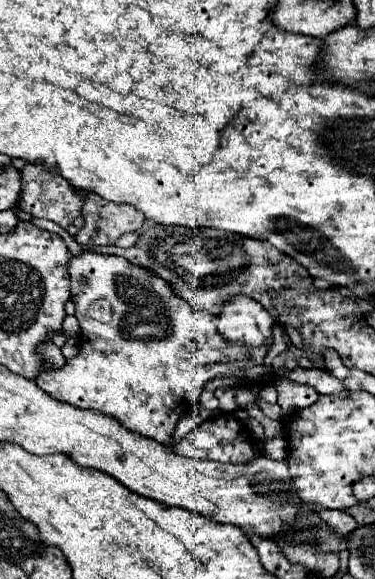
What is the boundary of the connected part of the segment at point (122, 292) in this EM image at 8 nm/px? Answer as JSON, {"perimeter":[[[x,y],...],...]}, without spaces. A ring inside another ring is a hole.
{"perimeter":[[[84,251],[76,257],[72,255],[70,265],[68,265],[68,275],[70,275],[72,301],[76,305],[74,315],[82,329],[82,347],[80,347],[80,353],[74,359],[68,359],[62,369],[40,373],[36,377],[38,387],[56,401],[74,405],[78,409],[100,411],[108,417],[114,417],[128,431],[144,435],[168,447],[172,443],[176,424],[183,415],[181,411],[186,410],[184,399],[192,403],[200,401],[204,385],[214,377],[228,375],[240,381],[258,381],[258,379],[264,381],[274,375],[282,375],[296,383],[312,385],[320,395],[350,395],[346,385],[324,369],[300,369],[298,367],[292,373],[288,369],[274,371],[272,367],[266,367],[266,365],[252,365],[248,347],[240,343],[230,343],[220,337],[220,333],[216,331],[218,319],[214,315],[196,311],[190,303],[178,297],[172,291],[172,287],[168,287],[168,283],[164,283],[160,277],[152,275],[144,267],[132,265],[124,257]],[[100,299],[104,299],[110,307],[110,319],[104,323],[94,313],[96,301]]]}

